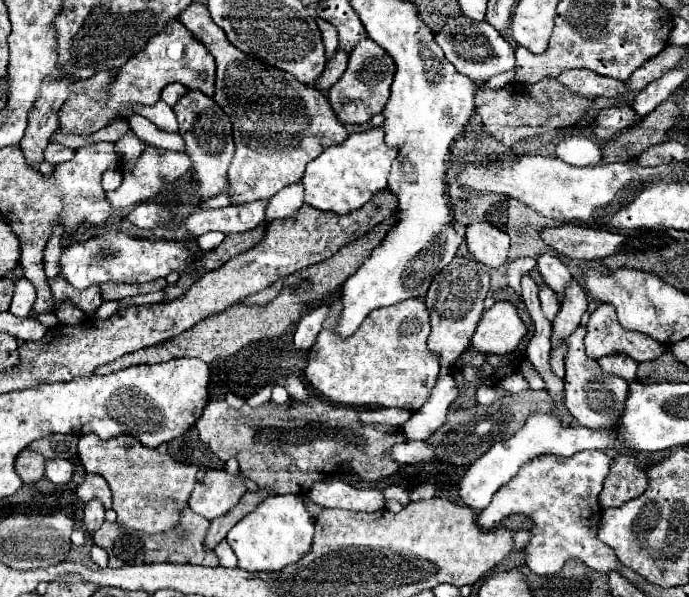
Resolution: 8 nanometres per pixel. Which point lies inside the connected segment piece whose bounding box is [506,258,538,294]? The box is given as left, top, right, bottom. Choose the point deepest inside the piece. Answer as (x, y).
(516, 269)

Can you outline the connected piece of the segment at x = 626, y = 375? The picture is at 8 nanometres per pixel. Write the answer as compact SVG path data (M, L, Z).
M614 354L614 356L606 356L602 358L600 362L600 368L606 372L606 374L614 374L614 376L620 376L624 378L628 384L636 380L636 362L628 356L620 356L620 354Z

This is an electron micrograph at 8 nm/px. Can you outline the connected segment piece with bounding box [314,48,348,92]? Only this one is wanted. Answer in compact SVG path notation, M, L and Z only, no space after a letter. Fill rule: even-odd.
M338 48L336 56L326 62L326 68L324 68L324 72L322 72L322 76L318 78L318 82L316 82L314 88L320 90L320 92L330 90L330 88L340 80L340 76L344 74L346 62L348 62L348 56L344 56L344 52L340 52L340 48Z

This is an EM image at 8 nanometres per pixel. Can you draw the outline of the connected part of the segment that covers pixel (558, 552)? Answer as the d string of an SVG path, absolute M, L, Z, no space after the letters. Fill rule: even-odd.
M582 450L570 458L542 454L526 462L518 474L496 492L492 502L477 515L478 526L490 530L510 514L528 516L534 522L534 530L528 542L526 566L538 576L558 572L570 558L598 572L616 570L616 554L596 536L600 522L598 494L610 472L610 464L612 458L602 450Z

